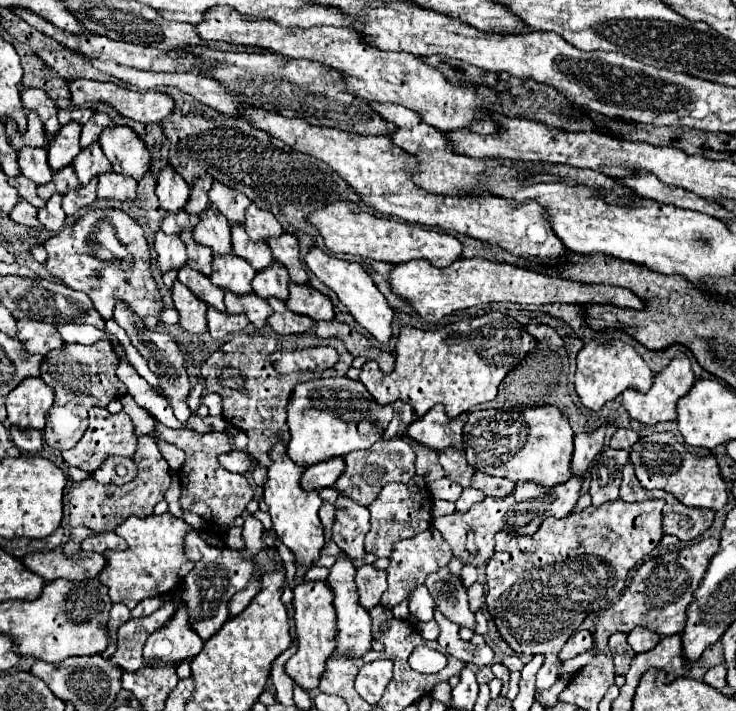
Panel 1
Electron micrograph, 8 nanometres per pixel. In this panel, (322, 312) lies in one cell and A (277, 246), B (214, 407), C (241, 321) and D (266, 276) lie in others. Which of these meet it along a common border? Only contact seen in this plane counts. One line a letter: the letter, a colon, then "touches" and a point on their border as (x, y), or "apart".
A: touches (298, 283)
B: apart
C: apart
D: touches (288, 290)

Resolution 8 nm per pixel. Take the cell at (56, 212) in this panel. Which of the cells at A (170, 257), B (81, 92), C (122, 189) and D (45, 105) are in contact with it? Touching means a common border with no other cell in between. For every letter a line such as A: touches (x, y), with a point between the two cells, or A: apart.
A: apart
B: apart
C: apart
D: apart

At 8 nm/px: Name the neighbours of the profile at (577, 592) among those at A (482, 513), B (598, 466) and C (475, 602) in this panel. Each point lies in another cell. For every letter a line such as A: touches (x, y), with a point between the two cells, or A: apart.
A: touches (522, 534)
B: touches (604, 502)
C: touches (485, 594)

